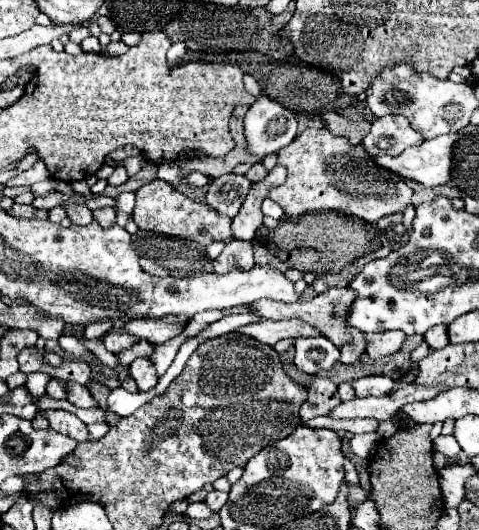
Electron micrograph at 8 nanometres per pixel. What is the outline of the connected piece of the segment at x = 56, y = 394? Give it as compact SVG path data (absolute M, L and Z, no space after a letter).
M50 378L49 385L47 385L47 394L51 395L52 398L55 398L57 400L67 399L65 382L62 380L57 380L55 378Z

